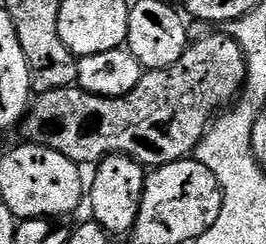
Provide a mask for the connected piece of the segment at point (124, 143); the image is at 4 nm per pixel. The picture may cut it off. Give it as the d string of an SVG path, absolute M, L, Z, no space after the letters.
M226 33L207 35L196 43L194 40L173 66L147 71L129 93L116 99L94 95L78 85L42 92L23 116L22 138L28 143L53 149L80 165L97 165L106 155L127 155L142 163L144 168L154 169L188 158L203 140L212 120L228 105L234 104L246 82L247 62L237 40Z

